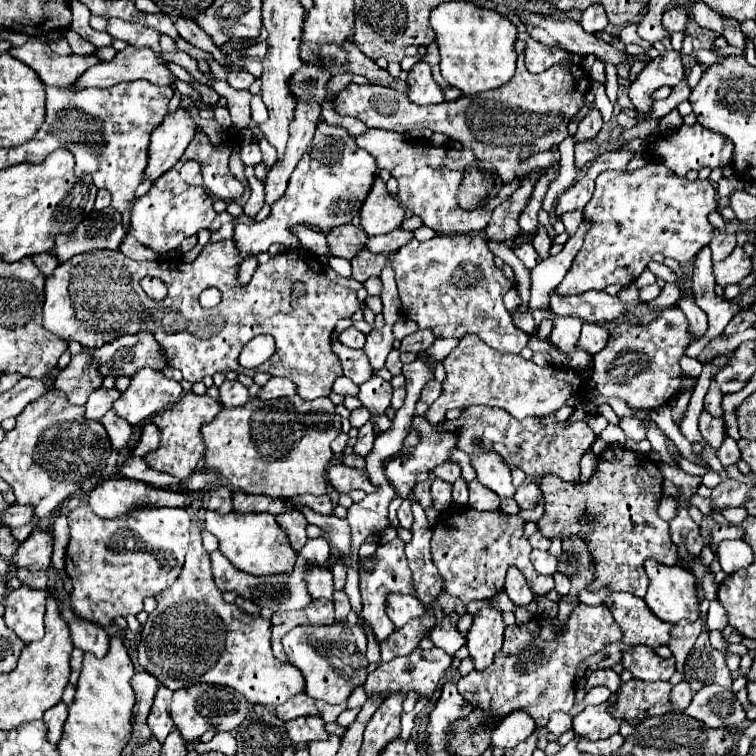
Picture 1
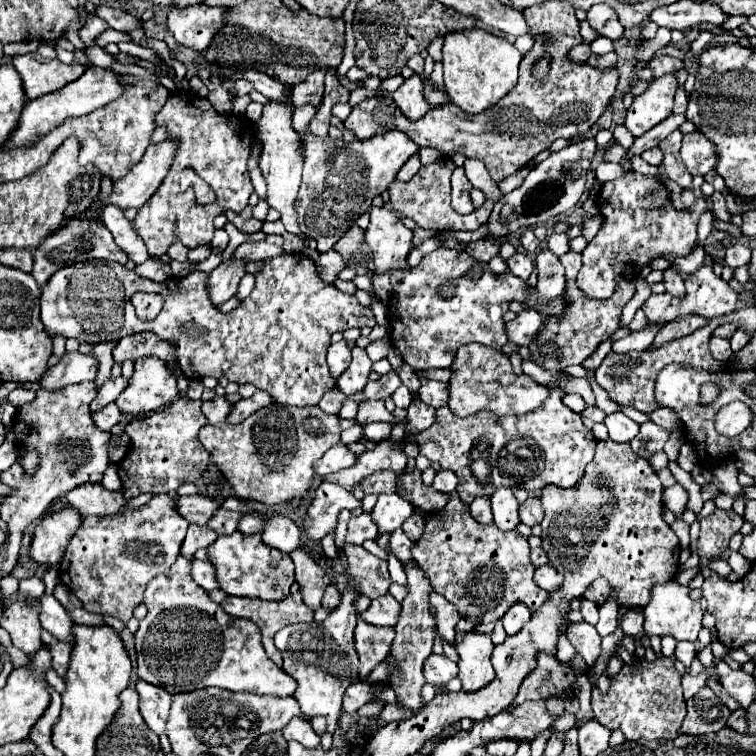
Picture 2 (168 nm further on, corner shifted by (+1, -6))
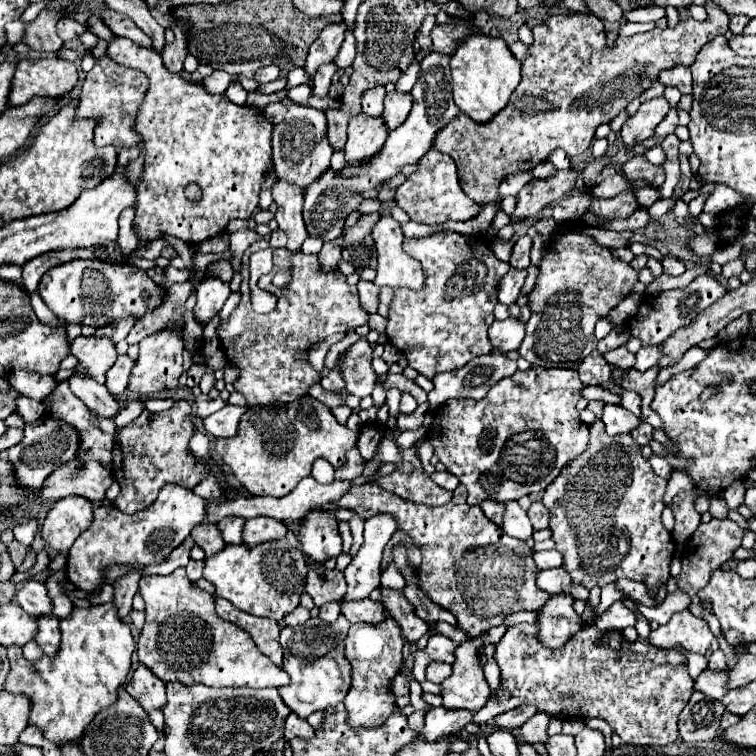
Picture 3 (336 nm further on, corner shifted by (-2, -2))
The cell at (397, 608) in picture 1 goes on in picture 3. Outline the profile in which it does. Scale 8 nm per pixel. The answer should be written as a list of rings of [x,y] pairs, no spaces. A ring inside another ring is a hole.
[[[355,600],[351,604],[341,604],[341,612],[347,616],[347,620],[351,624],[355,622],[369,622],[369,624],[377,624],[385,618],[385,606],[379,600]]]

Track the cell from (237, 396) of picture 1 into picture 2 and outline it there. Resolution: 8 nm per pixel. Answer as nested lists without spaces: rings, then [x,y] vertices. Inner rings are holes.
[[[216,396],[210,402],[202,402],[202,414],[206,416],[208,424],[220,424],[226,418],[226,412],[230,412],[230,402],[226,402],[224,396]]]

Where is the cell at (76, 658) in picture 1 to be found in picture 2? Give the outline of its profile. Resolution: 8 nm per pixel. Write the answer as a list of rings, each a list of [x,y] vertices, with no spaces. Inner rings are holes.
[[[44,630],[42,632],[42,646],[52,654],[52,668],[58,672],[60,678],[64,678],[66,668],[68,668],[68,660],[70,660],[70,644],[50,636],[50,632]]]

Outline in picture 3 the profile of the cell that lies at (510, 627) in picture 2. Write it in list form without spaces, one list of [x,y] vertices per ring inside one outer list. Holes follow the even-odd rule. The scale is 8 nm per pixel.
[[[533,624],[511,626],[495,650],[495,660],[501,668],[499,692],[495,692],[477,714],[471,714],[471,712],[459,714],[459,712],[445,712],[445,708],[431,708],[425,714],[425,724],[413,742],[417,742],[417,740],[437,742],[443,738],[443,734],[459,732],[467,722],[485,724],[491,718],[495,718],[497,714],[507,712],[517,706],[525,706],[525,704],[533,704],[539,710],[545,710],[559,718],[569,718],[569,716],[603,718],[621,736],[621,740],[625,744],[633,744],[633,746],[655,746],[655,744],[665,746],[679,738],[677,718],[679,718],[681,710],[685,708],[685,704],[689,702],[689,698],[693,694],[693,684],[695,684],[693,678],[687,674],[687,658],[683,654],[673,652],[673,650],[653,648],[649,644],[649,640],[641,640],[641,638],[637,642],[623,640],[621,650],[613,652],[607,646],[607,636],[595,626],[581,628],[569,640],[569,644],[565,644],[565,648],[559,648],[557,654],[551,654],[551,650],[541,646],[541,642],[535,638],[535,634],[537,634],[537,628]]]

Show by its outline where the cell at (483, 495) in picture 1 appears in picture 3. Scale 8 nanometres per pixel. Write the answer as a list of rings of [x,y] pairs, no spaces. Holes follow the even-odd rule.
[[[485,500],[485,504],[479,504],[481,506],[481,510],[485,512],[485,516],[491,520],[491,522],[495,522],[497,526],[501,524],[501,518],[503,518],[503,504],[497,504],[497,500]]]

